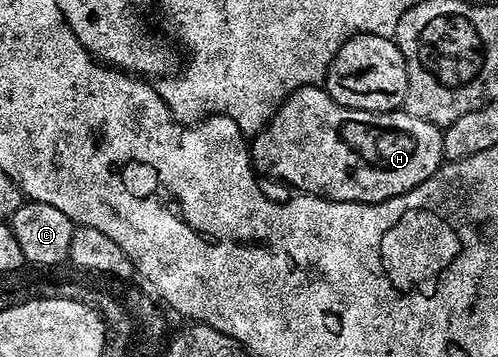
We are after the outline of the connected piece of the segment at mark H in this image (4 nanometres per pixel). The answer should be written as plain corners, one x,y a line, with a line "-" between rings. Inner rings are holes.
322,85
302,86
300,90
295,90
285,101
279,105
279,111
271,117
269,125
254,135
249,146
252,163
260,175
272,174
275,178
280,178
283,182
288,182
291,186
296,186
296,191
305,194
318,194
325,198
332,198
335,202
384,202
393,196
401,196
413,188
417,188
429,176
438,172
443,165
443,130
438,126
429,124
429,120
417,120
417,116
409,116
407,111
400,108
398,110
387,110
384,114
374,114
364,110
354,110
348,106
337,104
327,95
326,89

